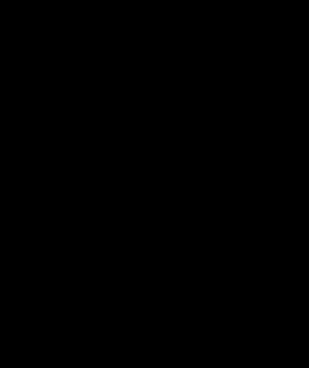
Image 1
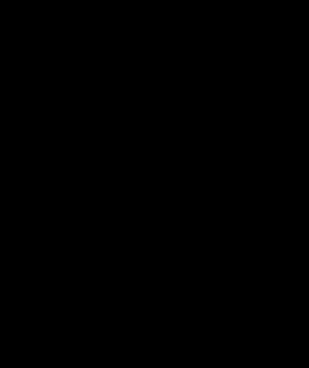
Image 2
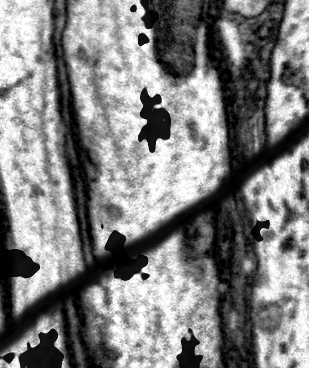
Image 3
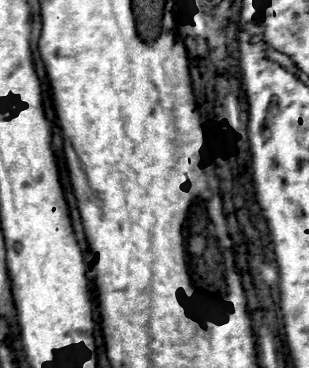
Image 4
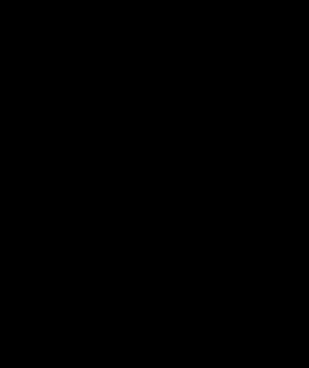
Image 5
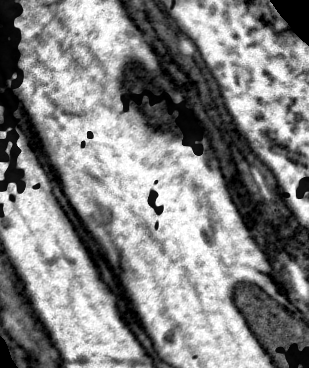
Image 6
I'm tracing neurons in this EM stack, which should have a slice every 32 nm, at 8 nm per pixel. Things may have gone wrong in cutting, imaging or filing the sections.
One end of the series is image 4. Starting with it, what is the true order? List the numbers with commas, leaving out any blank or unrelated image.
4, 6, 3

